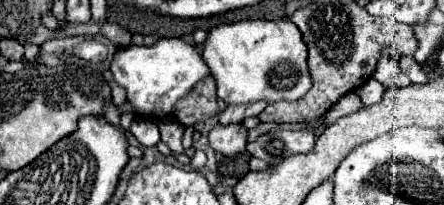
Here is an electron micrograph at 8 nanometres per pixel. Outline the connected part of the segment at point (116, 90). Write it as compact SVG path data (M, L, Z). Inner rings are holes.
M108 70L104 72L104 78L106 78L106 82L110 84L110 90L112 90L112 102L120 108L120 106L126 102L126 92L112 80L112 74L110 74Z

